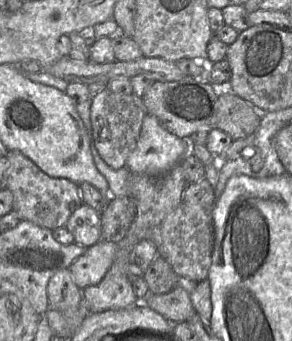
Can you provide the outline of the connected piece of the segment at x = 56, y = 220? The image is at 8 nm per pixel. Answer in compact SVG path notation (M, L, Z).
M9 150L6 158L6 188L13 194L13 210L20 219L51 231L66 226L72 213L84 203L79 185L65 178L47 175L20 151Z

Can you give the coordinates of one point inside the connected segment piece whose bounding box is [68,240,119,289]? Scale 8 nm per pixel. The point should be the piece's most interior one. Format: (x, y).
(89, 269)

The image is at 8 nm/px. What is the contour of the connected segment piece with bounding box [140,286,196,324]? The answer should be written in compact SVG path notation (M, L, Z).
M180 286L166 294L149 294L141 300L152 310L158 312L172 324L186 322L196 310L190 300L190 294Z

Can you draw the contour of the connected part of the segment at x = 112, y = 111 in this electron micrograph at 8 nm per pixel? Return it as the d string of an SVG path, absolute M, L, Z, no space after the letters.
M104 89L93 95L91 104L91 125L94 145L101 158L114 170L126 167L130 154L135 150L146 106L141 97L134 94L124 95Z

